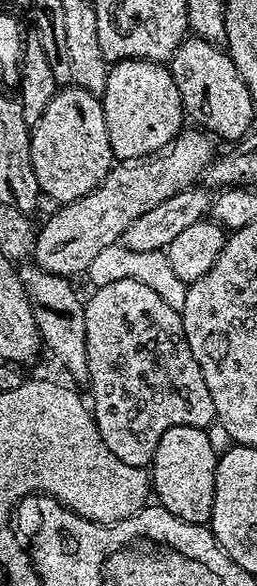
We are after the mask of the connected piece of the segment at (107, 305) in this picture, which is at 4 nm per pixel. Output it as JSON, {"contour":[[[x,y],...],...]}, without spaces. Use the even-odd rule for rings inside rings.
{"contour":[[[124,279],[104,288],[95,289],[90,302],[85,303],[86,351],[88,352],[88,387],[92,399],[94,423],[98,426],[108,452],[124,464],[143,468],[154,460],[160,436],[173,426],[200,426],[207,428],[216,419],[204,372],[196,364],[196,356],[188,348],[182,327],[182,315],[173,310],[146,284]]]}

